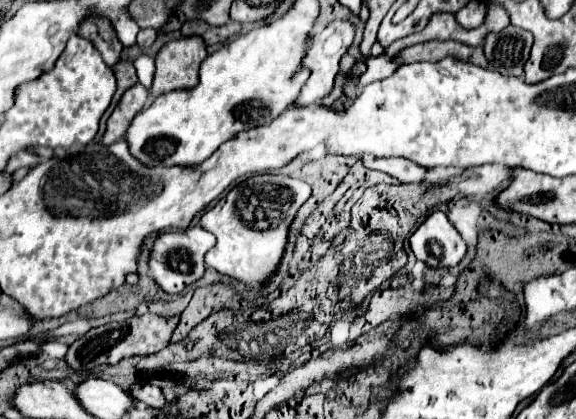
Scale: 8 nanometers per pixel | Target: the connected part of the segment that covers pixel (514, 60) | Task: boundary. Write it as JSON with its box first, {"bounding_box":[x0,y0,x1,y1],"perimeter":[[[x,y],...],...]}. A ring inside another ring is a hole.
{"bounding_box":[483,24,533,76],"perimeter":[[[513,24],[501,32],[489,32],[483,42],[489,66],[505,76],[523,76],[531,46],[533,34]]]}

